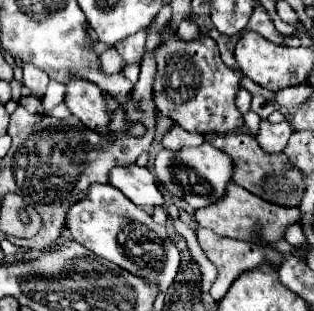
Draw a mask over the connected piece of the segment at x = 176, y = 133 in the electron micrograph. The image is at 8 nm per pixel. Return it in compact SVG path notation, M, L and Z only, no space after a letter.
M173 123L173 127L165 133L163 137L163 147L167 147L169 151L179 151L183 147L195 147L201 145L205 141L205 137L201 133L189 133L183 127L179 127L177 123Z

